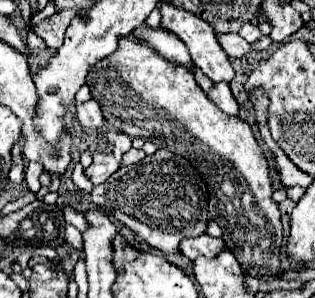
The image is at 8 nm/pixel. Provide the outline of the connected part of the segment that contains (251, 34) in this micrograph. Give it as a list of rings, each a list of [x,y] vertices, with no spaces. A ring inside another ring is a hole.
[[[245,23],[245,27],[239,31],[239,35],[245,37],[249,43],[255,43],[255,41],[259,41],[263,37],[263,33],[255,25],[251,25],[251,23]]]

